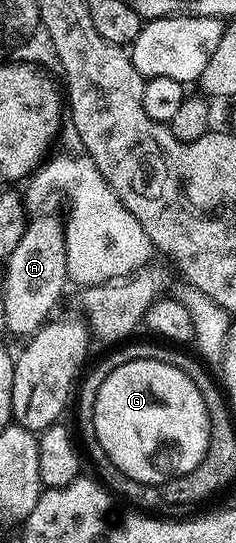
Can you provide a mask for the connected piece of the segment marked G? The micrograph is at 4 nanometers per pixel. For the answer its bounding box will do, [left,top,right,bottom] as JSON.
[94,359,210,487]

